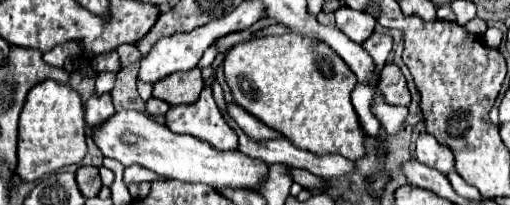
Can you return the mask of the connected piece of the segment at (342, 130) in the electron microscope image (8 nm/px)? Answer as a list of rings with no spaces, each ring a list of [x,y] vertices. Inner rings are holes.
[[[293,32],[283,36],[247,40],[229,48],[223,62],[223,70],[235,102],[243,106],[247,112],[251,112],[255,118],[265,122],[267,126],[287,136],[293,146],[301,150],[309,150],[317,156],[333,154],[333,152],[349,160],[361,160],[365,156],[367,136],[361,130],[359,118],[351,104],[351,92],[357,86],[357,80],[351,68],[327,44],[317,42],[317,48],[315,48],[315,40]]]

